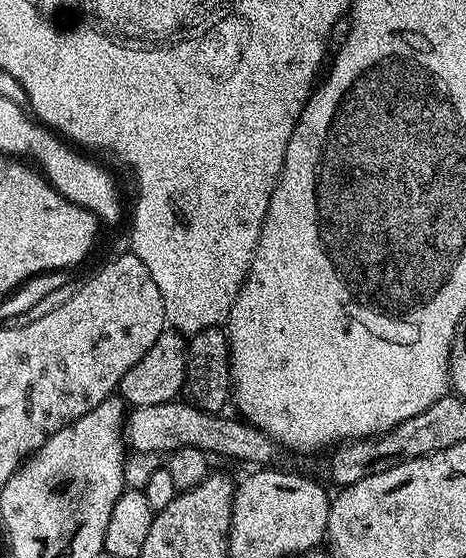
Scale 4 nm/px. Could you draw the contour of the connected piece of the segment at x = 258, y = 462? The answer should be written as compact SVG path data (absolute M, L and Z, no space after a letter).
M185 400L135 406L126 415L124 441L131 451L139 454L168 456L176 448L191 446L205 450L210 456L223 454L226 458L251 462L254 468L266 468L273 463L270 461L280 453L280 447L273 438L245 420L222 417L226 416L221 413L209 414Z

